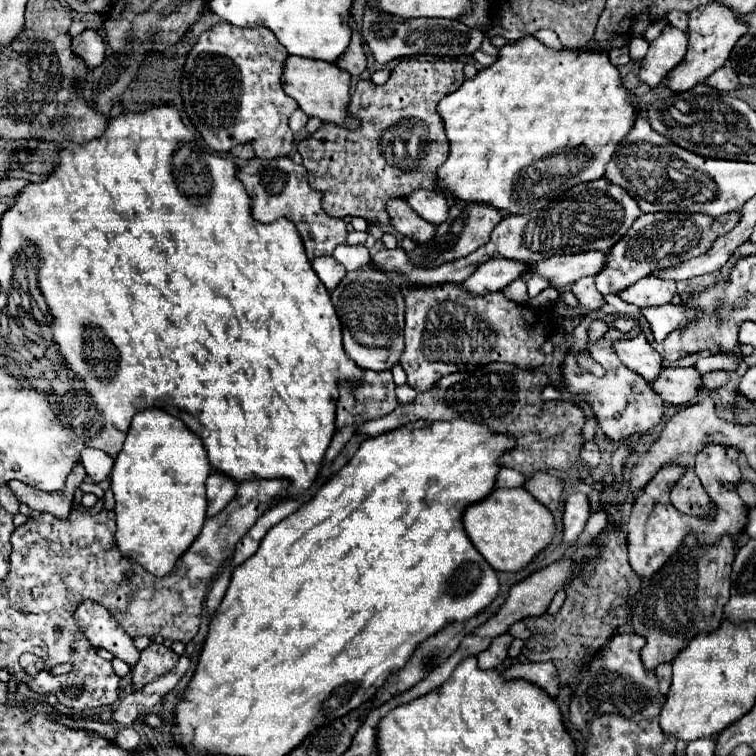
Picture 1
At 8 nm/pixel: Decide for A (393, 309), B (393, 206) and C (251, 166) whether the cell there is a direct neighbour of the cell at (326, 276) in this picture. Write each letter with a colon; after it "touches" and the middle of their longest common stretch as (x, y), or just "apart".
A: touches (338, 283)
B: apart
C: touches (321, 256)

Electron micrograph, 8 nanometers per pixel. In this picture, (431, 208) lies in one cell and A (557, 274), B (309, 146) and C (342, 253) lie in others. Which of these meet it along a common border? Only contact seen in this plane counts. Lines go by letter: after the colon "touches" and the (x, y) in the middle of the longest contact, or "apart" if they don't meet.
A: apart
B: touches (421, 187)
C: apart

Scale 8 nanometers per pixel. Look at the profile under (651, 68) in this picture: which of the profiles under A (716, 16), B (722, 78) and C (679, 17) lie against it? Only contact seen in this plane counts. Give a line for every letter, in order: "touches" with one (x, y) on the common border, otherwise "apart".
A: touches (683, 56)
B: apart
C: touches (677, 27)

